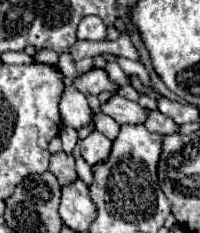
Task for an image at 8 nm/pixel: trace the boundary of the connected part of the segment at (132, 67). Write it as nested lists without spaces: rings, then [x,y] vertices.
[[[116,57],[116,59],[118,59],[118,65],[122,67],[122,71],[124,71],[126,75],[134,75],[134,73],[136,73],[146,87],[152,87],[152,81],[150,81],[150,77],[148,77],[148,71],[146,71],[140,63],[130,61],[130,59],[126,59],[126,57]]]

